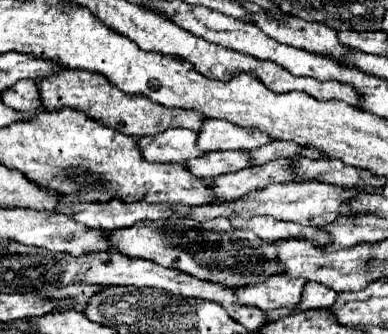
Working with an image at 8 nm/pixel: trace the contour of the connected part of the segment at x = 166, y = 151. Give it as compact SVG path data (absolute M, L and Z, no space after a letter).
M168 128L160 134L142 136L138 148L148 162L186 162L204 154L196 148L196 132L186 128Z

